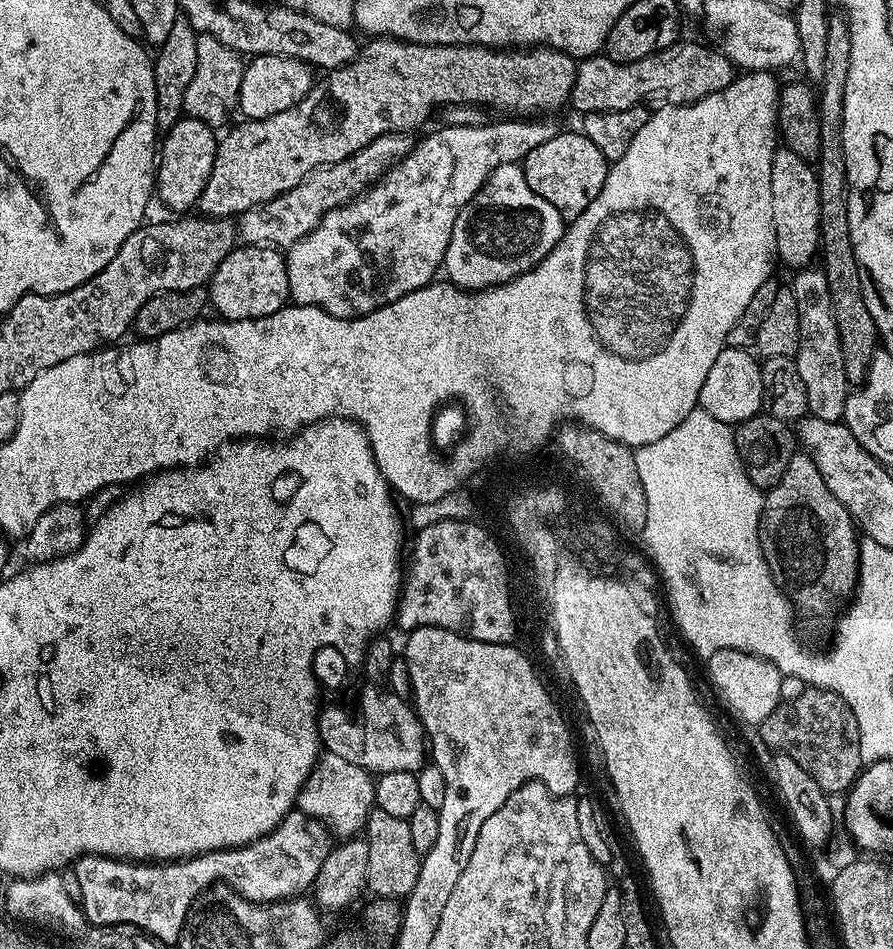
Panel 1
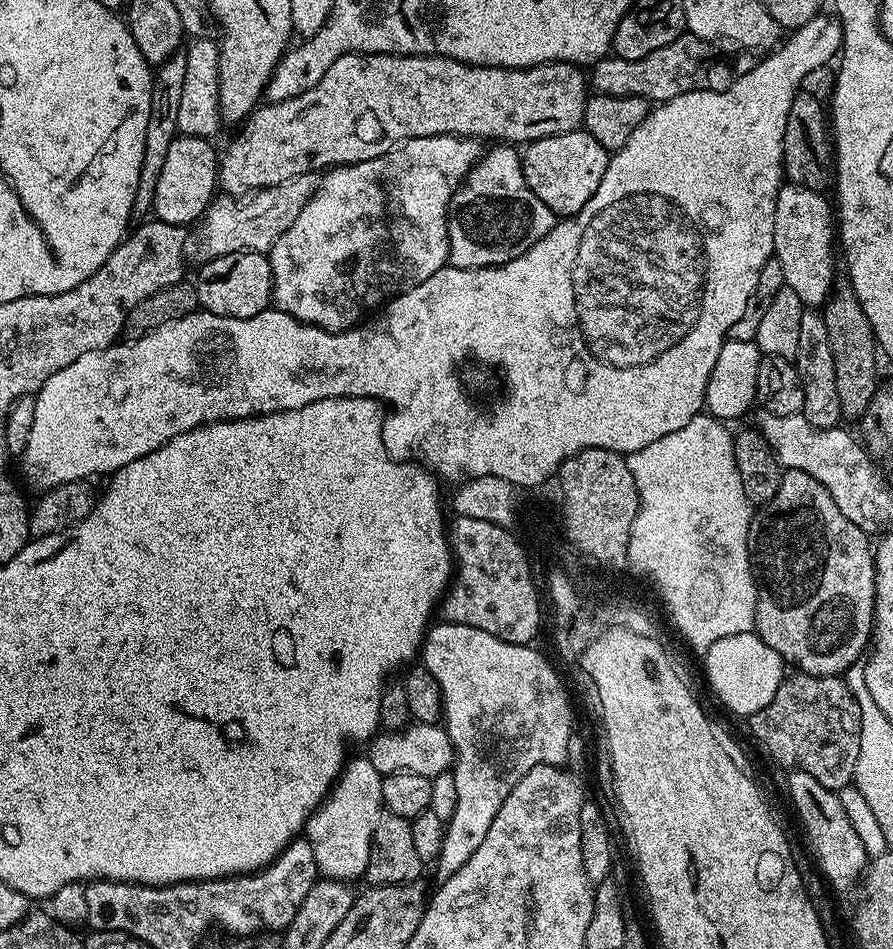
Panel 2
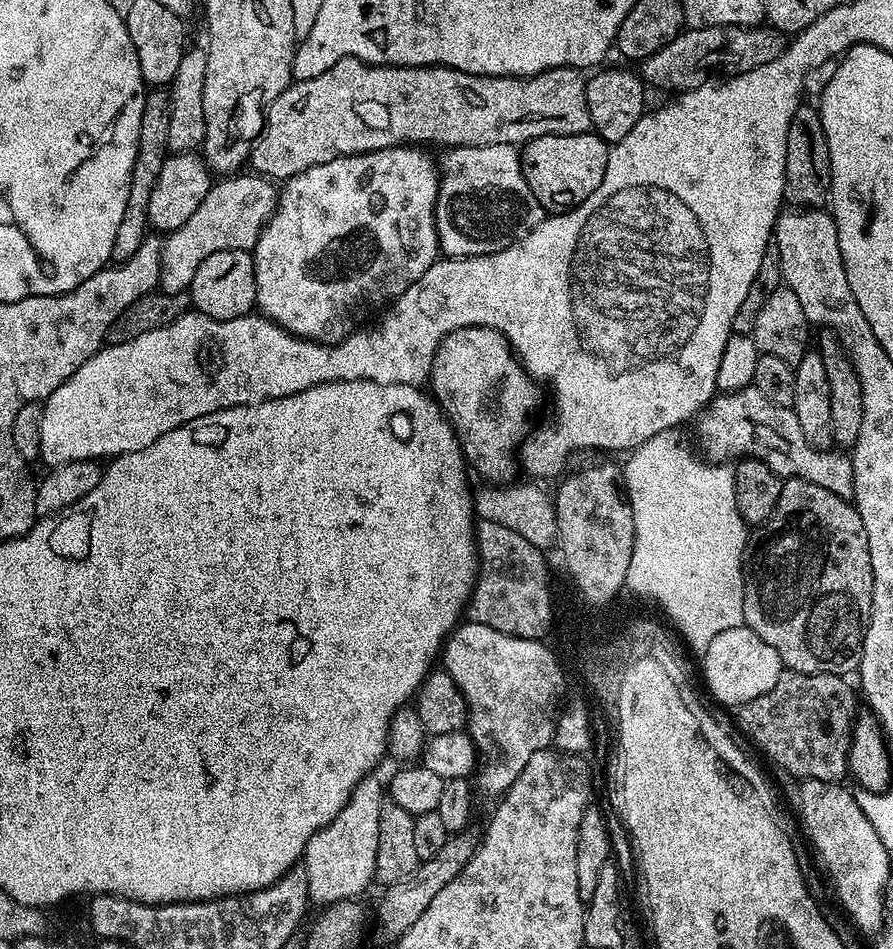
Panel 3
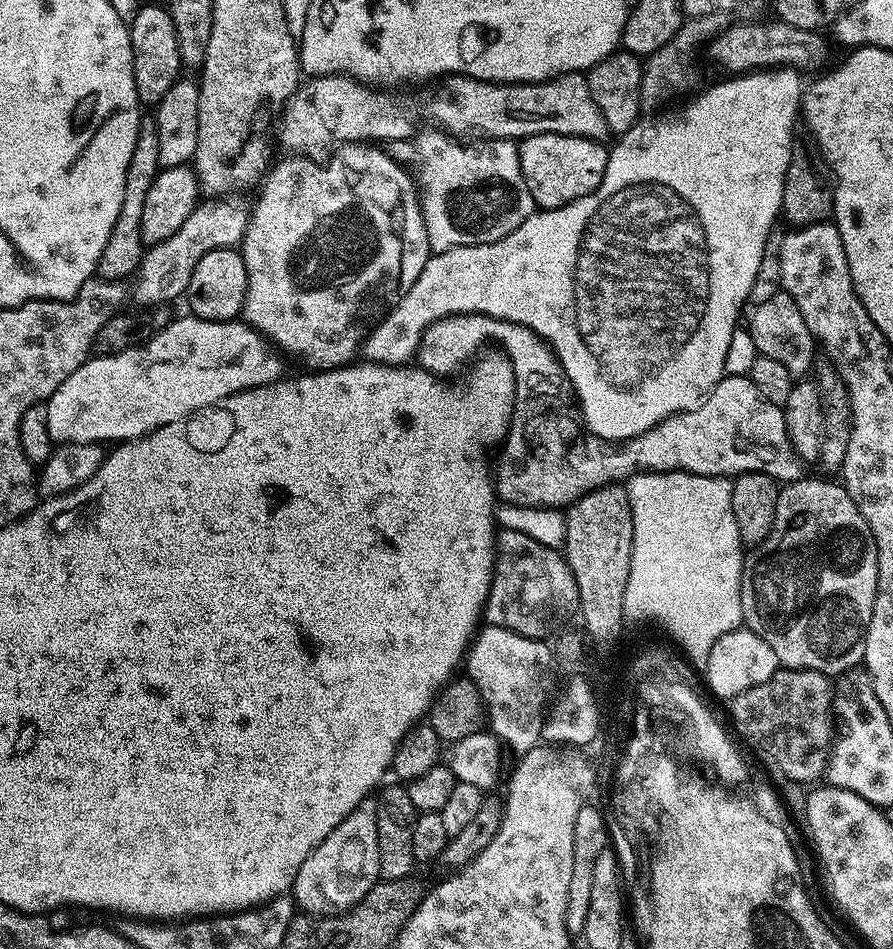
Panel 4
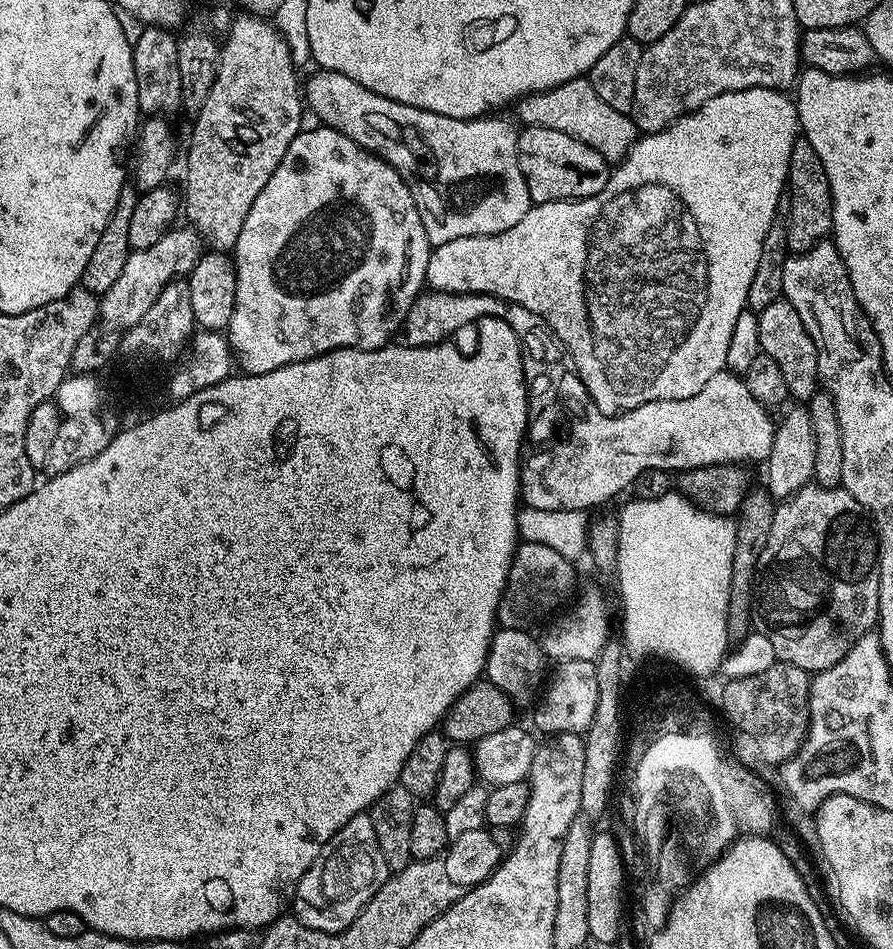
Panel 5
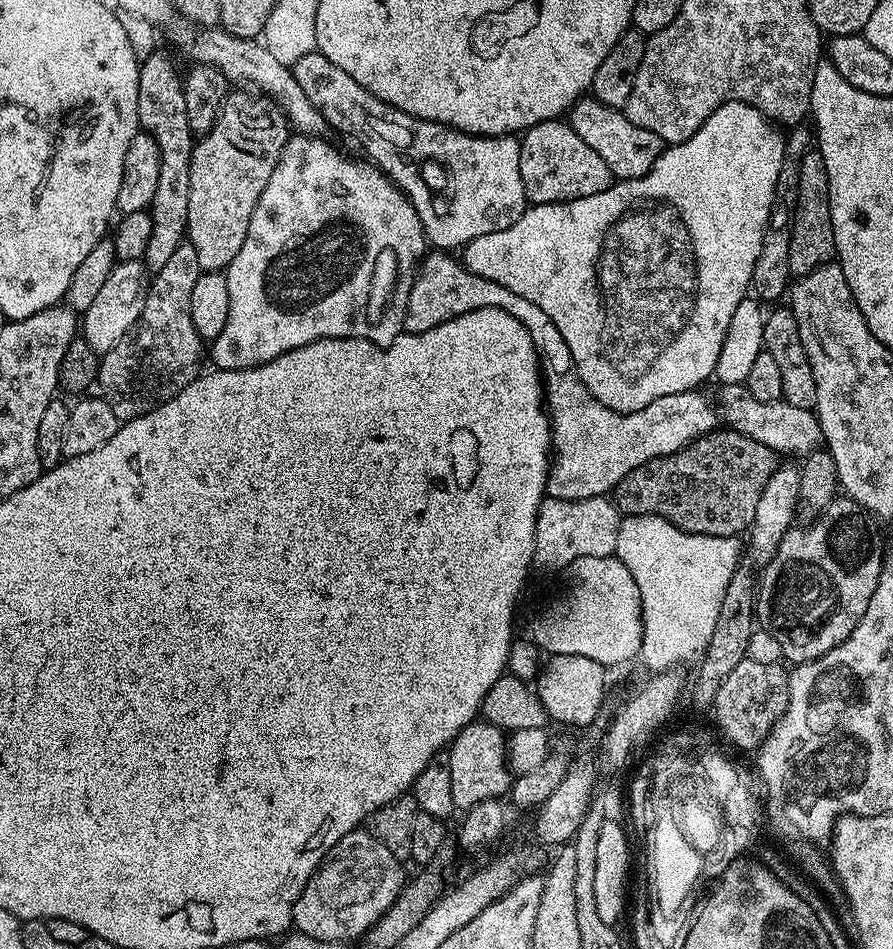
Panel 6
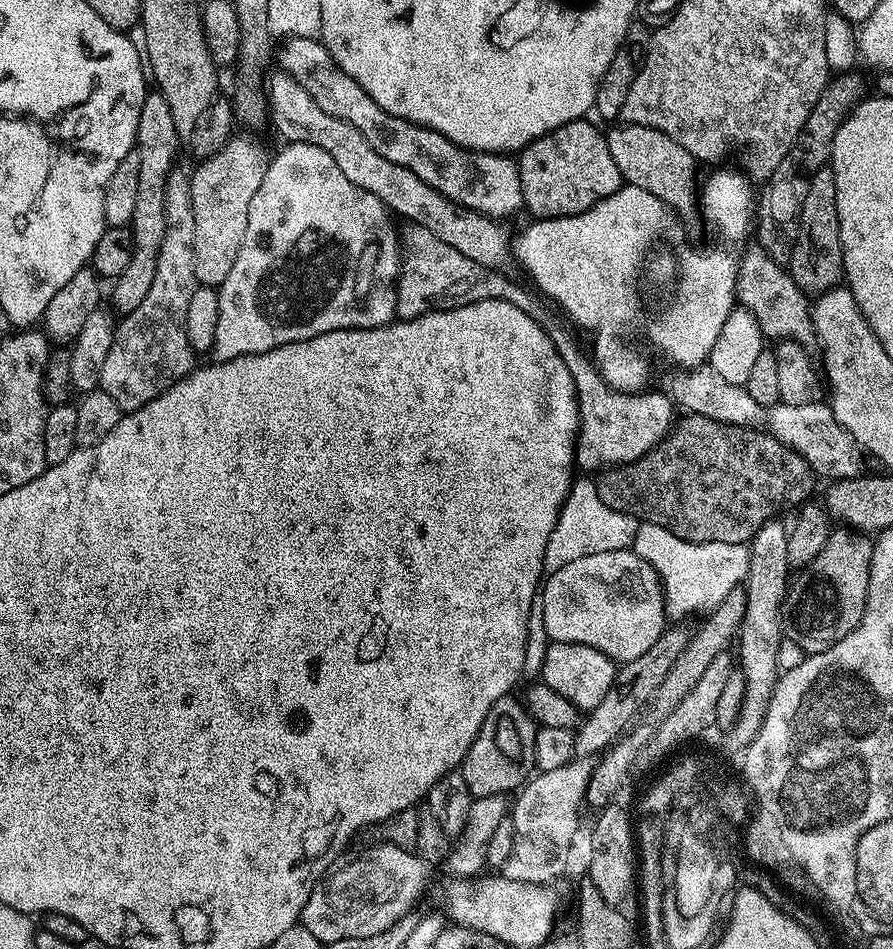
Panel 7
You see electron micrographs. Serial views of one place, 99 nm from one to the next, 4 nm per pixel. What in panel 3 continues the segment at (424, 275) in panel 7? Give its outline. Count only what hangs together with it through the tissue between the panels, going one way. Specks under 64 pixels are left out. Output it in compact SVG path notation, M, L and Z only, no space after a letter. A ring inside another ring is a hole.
M456 328L441 342L436 356L432 360L431 395L442 405L442 411L447 416L449 425L459 433L458 439L465 461L471 465L474 472L474 467L476 467L477 474L485 476L485 481L488 484L510 484L517 479L516 468L518 472L518 464L514 457L518 450L510 450L510 453L508 450L500 450L500 442L504 436L496 434L496 428L490 428L490 422L488 422L490 412L504 414L502 403L493 402L493 400L500 390L506 390L504 376L512 374L516 359L511 344L498 330L493 328ZM755 386L717 395L700 413L695 424L696 436L700 439L699 451L709 461L761 460L782 478L814 482L814 486L822 486L822 490L830 490L845 498L852 496L854 470L851 455L840 450L815 448L802 435L802 426L798 426L798 418L791 408L779 408Z

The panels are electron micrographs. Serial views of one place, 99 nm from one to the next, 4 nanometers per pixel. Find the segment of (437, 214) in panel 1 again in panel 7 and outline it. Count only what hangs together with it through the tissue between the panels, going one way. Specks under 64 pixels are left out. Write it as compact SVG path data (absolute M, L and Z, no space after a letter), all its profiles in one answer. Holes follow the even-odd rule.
M309 144L283 145L280 153L273 155L268 162L266 178L262 178L262 186L258 186L258 194L250 198L250 218L246 218L246 238L242 238L242 246L238 250L238 258L234 258L234 267L226 282L219 286L220 301L218 302L218 330L214 334L212 351L213 361L233 360L250 354L262 354L266 350L274 350L278 346L286 346L290 342L309 340L318 334L326 334L343 328L377 328L383 324L393 323L396 315L396 280L400 276L400 238L398 228L392 225L393 213L370 190L362 190L338 170L334 158L326 154L326 150L318 150L318 146Z

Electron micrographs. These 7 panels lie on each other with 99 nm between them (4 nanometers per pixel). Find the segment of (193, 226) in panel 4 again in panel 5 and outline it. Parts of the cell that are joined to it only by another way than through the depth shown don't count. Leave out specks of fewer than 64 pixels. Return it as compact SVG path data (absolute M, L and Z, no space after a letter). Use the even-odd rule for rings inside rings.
M191 226L173 227L154 246L146 246L146 250L138 250L126 258L126 266L122 266L122 274L114 281L114 286L99 297L99 319L109 328L127 330L133 328L154 306L154 298L162 294L162 290L181 274L192 271L192 267L200 261L202 241L195 228Z

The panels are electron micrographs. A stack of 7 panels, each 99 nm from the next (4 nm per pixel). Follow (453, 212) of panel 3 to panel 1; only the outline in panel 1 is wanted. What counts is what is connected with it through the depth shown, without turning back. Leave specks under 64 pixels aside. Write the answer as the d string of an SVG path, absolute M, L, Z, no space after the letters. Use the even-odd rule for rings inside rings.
M507 164L493 168L486 182L462 206L458 218L454 222L454 230L450 234L448 249L444 255L443 271L448 271L447 279L458 288L465 290L483 290L494 288L497 284L509 284L514 278L526 274L536 264L554 250L554 246L564 237L566 221L559 210L550 206L546 198L538 198L530 186L526 186L526 174L520 164Z

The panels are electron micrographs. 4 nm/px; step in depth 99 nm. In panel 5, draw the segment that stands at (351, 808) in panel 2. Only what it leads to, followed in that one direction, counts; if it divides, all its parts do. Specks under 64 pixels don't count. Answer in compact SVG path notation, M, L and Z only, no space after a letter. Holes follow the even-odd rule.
M361 814L350 818L330 842L324 844L320 857L302 874L290 905L291 911L301 924L310 930L341 932L358 918L360 911L378 894L378 890L388 881L390 873L386 858L378 846L374 834L371 815Z

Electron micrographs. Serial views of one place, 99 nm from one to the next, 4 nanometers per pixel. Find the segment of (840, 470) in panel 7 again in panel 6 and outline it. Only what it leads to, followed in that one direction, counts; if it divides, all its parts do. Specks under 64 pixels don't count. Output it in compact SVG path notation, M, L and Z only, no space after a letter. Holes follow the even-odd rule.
M726 384L719 390L718 412L731 431L741 432L746 438L754 438L754 442L762 442L762 446L777 454L785 452L788 458L805 458L821 447L824 435L813 409L790 406L785 400L758 402L758 398L754 398L754 394L750 394L744 384Z

